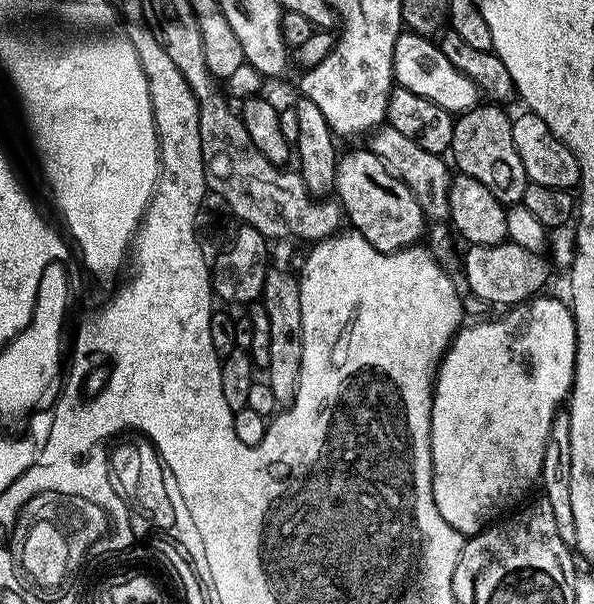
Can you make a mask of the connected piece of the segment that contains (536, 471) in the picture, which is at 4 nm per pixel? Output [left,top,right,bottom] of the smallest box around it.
[430,295,576,537]

